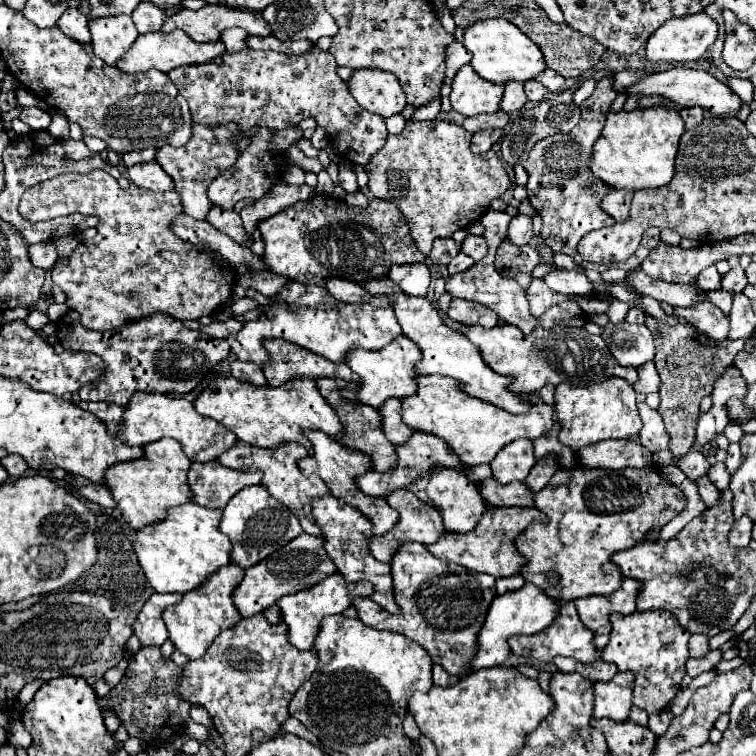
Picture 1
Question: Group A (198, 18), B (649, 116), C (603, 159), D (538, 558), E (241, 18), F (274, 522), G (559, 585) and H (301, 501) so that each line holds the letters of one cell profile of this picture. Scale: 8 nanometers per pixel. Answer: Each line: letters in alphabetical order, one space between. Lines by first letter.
A E
B C
D G
F
H

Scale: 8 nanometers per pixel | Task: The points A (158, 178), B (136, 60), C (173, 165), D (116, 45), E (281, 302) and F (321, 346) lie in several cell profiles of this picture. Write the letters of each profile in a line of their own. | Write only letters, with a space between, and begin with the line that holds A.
A
B
C
D
E F

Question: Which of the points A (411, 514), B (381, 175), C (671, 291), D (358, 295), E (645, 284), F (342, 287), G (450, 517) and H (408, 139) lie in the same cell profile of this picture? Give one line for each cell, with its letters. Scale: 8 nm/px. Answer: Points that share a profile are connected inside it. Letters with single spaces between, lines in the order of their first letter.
A
B H
C E
D F
G

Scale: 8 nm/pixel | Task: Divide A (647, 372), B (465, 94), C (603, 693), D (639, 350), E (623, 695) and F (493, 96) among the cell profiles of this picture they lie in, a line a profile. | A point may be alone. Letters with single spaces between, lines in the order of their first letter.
A
B F
C E
D

